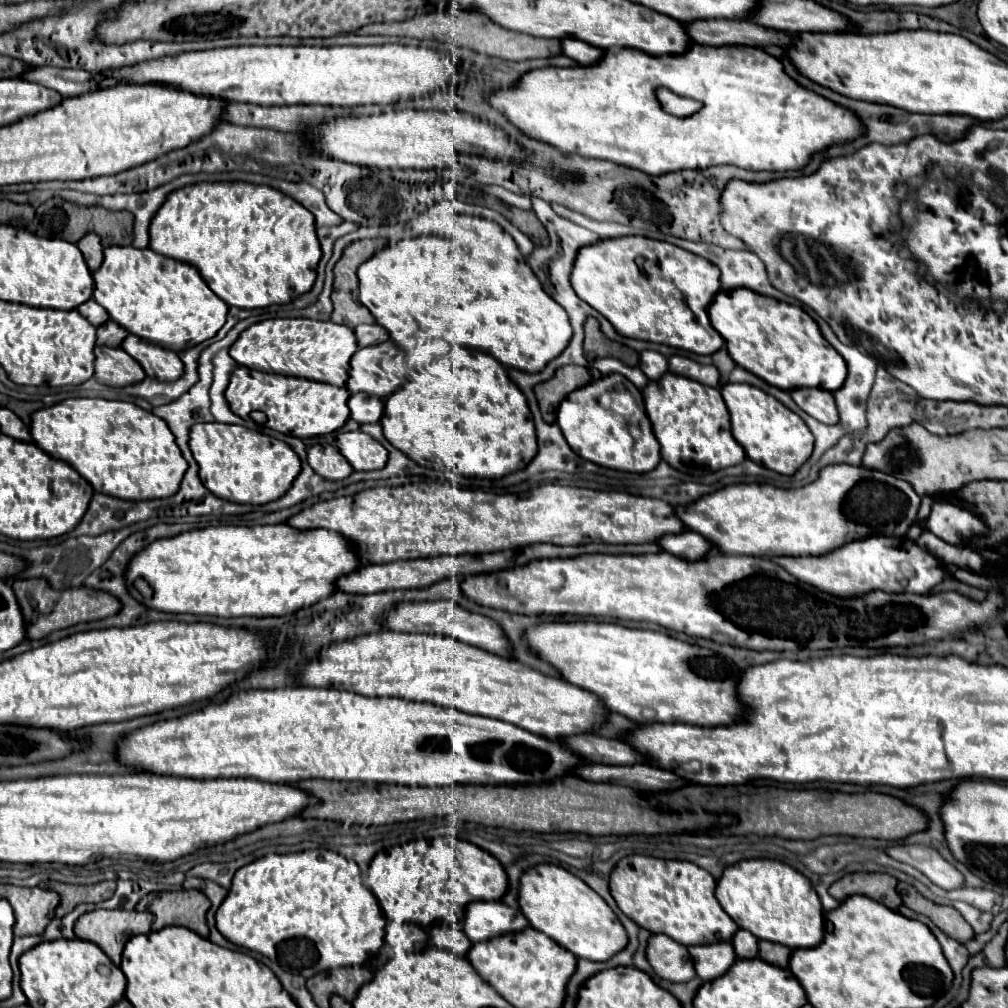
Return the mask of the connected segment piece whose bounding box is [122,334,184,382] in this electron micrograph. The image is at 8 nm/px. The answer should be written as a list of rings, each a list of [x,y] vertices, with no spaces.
[[[128,334],[128,338],[124,340],[122,348],[140,362],[140,366],[144,368],[146,376],[154,378],[154,380],[178,380],[184,372],[184,364],[180,360],[180,356],[172,350],[166,350],[158,344],[152,344],[148,340],[142,340],[138,336]]]

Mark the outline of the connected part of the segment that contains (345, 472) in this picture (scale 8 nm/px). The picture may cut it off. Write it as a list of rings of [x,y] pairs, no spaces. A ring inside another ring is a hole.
[[[312,446],[308,450],[308,462],[326,480],[344,480],[354,472],[336,446]]]

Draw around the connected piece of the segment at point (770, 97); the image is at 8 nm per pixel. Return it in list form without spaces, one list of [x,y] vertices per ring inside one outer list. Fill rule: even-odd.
[[[692,44],[686,52],[682,54],[670,54],[670,56],[650,56],[646,52],[640,50],[632,50],[632,48],[608,48],[602,56],[602,60],[598,60],[592,66],[572,66],[572,68],[538,68],[538,70],[530,70],[524,76],[520,76],[520,80],[512,86],[512,88],[502,88],[492,92],[488,98],[488,104],[498,110],[500,114],[504,114],[508,118],[508,122],[512,122],[522,134],[526,134],[528,138],[540,140],[544,144],[554,146],[556,150],[560,150],[562,154],[580,154],[584,158],[598,158],[598,160],[608,160],[620,166],[628,166],[652,176],[660,176],[666,172],[676,172],[676,170],[686,170],[686,168],[710,168],[710,166],[718,166],[718,164],[734,164],[746,170],[798,170],[802,168],[810,156],[814,152],[818,152],[820,148],[826,148],[828,144],[834,144],[836,140],[854,140],[856,136],[860,136],[860,124],[856,124],[856,116],[852,116],[852,112],[844,112],[844,108],[836,108],[834,104],[828,104],[828,100],[824,100],[822,96],[816,96],[814,92],[808,92],[806,88],[800,88],[800,84],[796,84],[790,76],[786,76],[786,72],[782,70],[782,64],[772,58],[770,54],[762,52],[760,48],[752,48],[752,46],[700,46],[700,44]],[[658,86],[666,86],[672,92],[686,96],[686,98],[694,98],[698,102],[702,102],[702,110],[688,116],[688,118],[676,118],[672,114],[666,114],[658,100],[654,90]]]

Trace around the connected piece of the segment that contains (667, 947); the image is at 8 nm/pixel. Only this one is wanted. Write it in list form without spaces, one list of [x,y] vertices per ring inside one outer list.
[[[652,934],[646,948],[648,962],[660,978],[672,982],[688,982],[696,976],[692,968],[692,958],[688,956],[688,948],[676,944],[672,938],[662,934]]]

